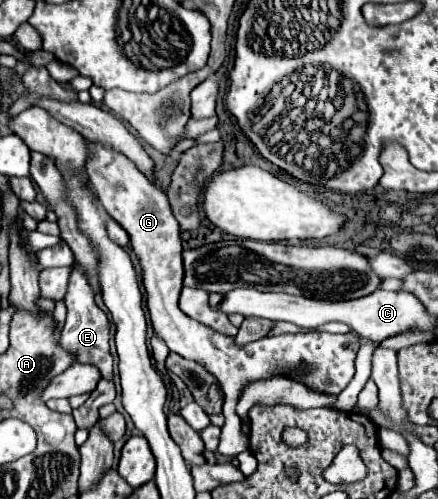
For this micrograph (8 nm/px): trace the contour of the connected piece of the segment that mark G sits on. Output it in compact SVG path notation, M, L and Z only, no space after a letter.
M88 142L90 160L86 164L90 184L96 192L98 202L106 212L128 232L130 248L140 260L142 282L146 288L146 308L150 312L154 334L164 340L164 344L186 360L202 364L220 384L224 392L226 422L220 434L218 452L222 456L234 458L242 452L248 438L240 432L240 416L236 414L236 404L244 388L254 380L264 380L272 376L286 376L296 380L310 390L324 394L340 394L348 382L354 378L354 360L358 352L358 336L348 334L328 334L328 332L308 332L308 334L282 334L274 338L260 338L238 346L232 336L218 334L208 326L194 322L178 308L178 296L182 290L182 244L180 228L174 220L166 194L156 188L128 158L114 150L106 150L102 144Z

